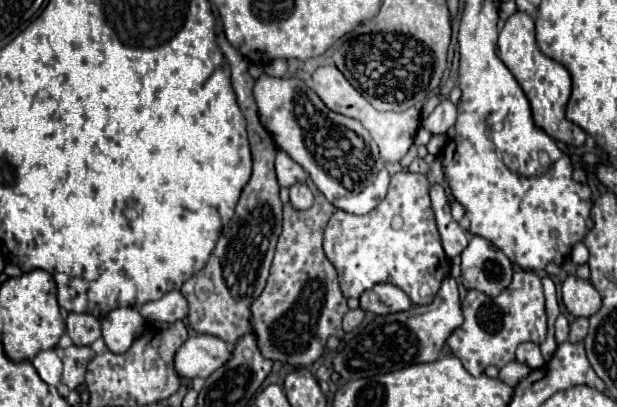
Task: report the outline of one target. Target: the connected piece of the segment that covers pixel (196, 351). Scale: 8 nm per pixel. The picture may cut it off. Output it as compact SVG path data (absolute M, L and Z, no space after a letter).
M212 335L188 337L174 355L176 373L184 379L206 379L230 359L228 343Z

